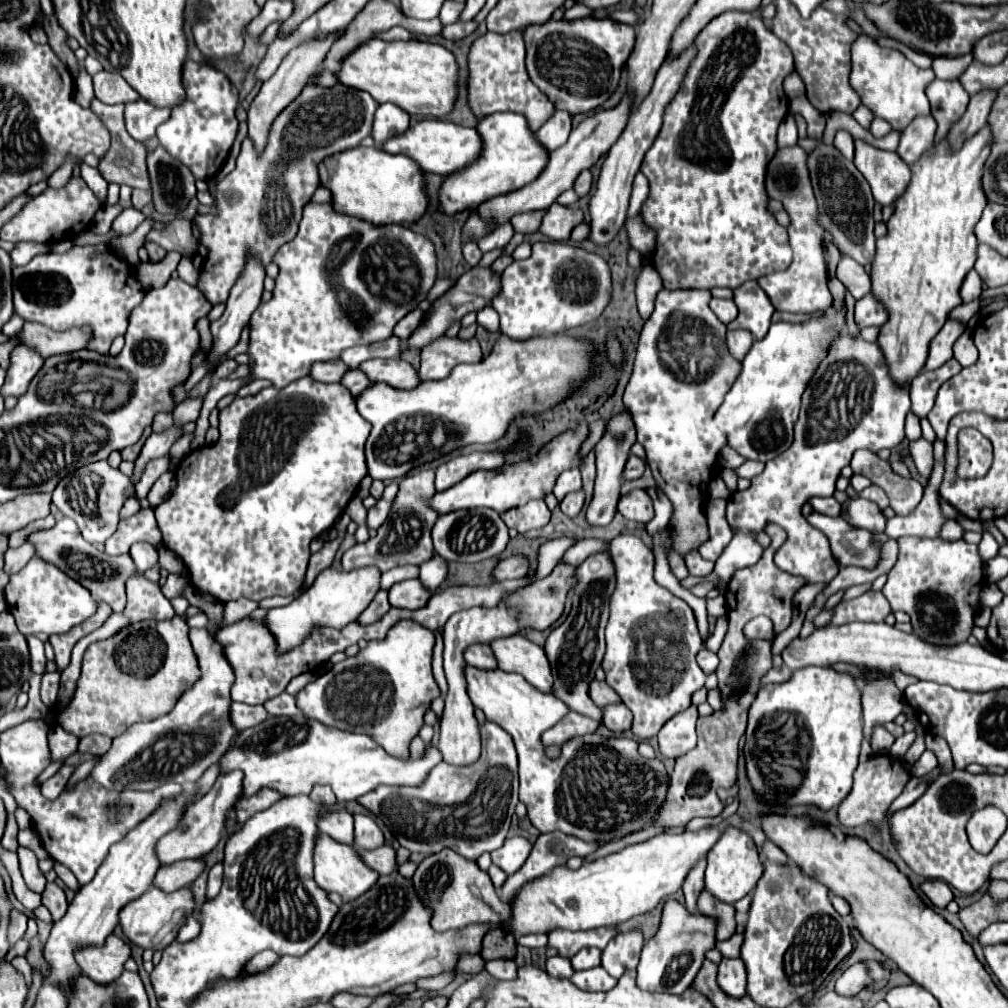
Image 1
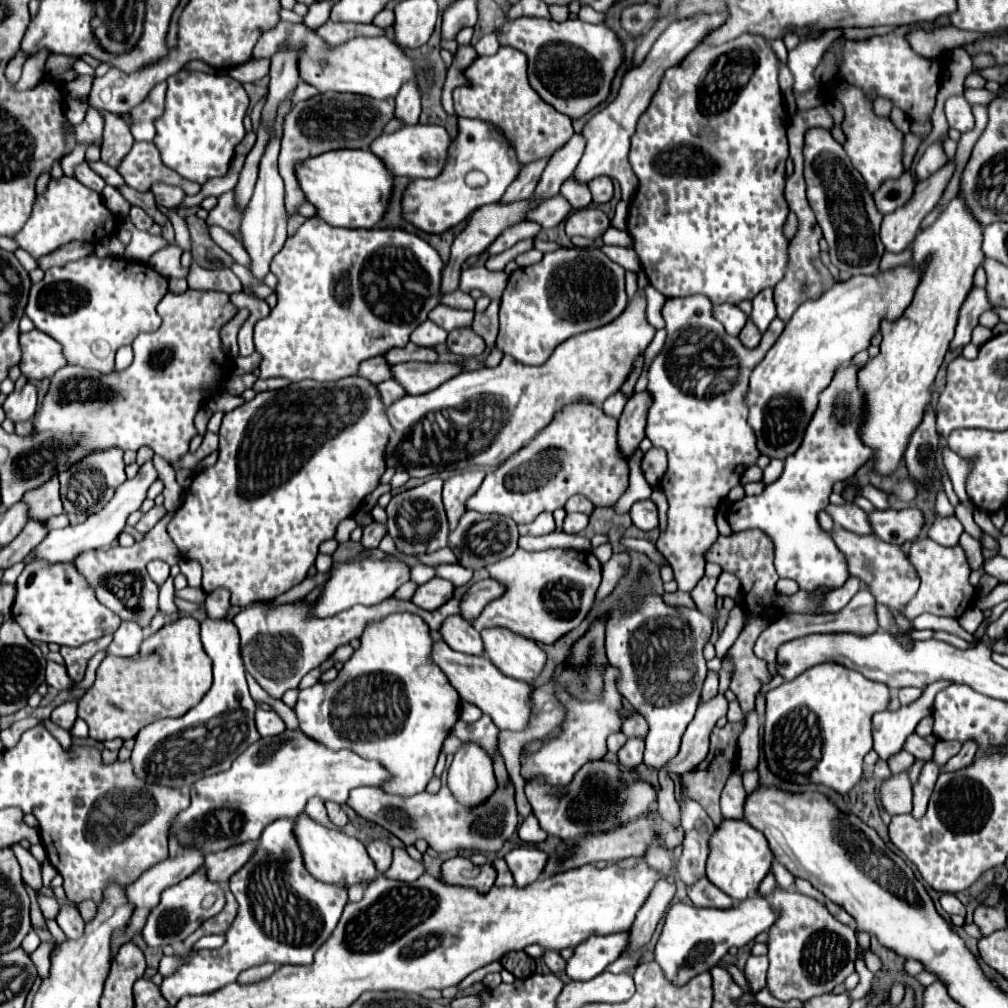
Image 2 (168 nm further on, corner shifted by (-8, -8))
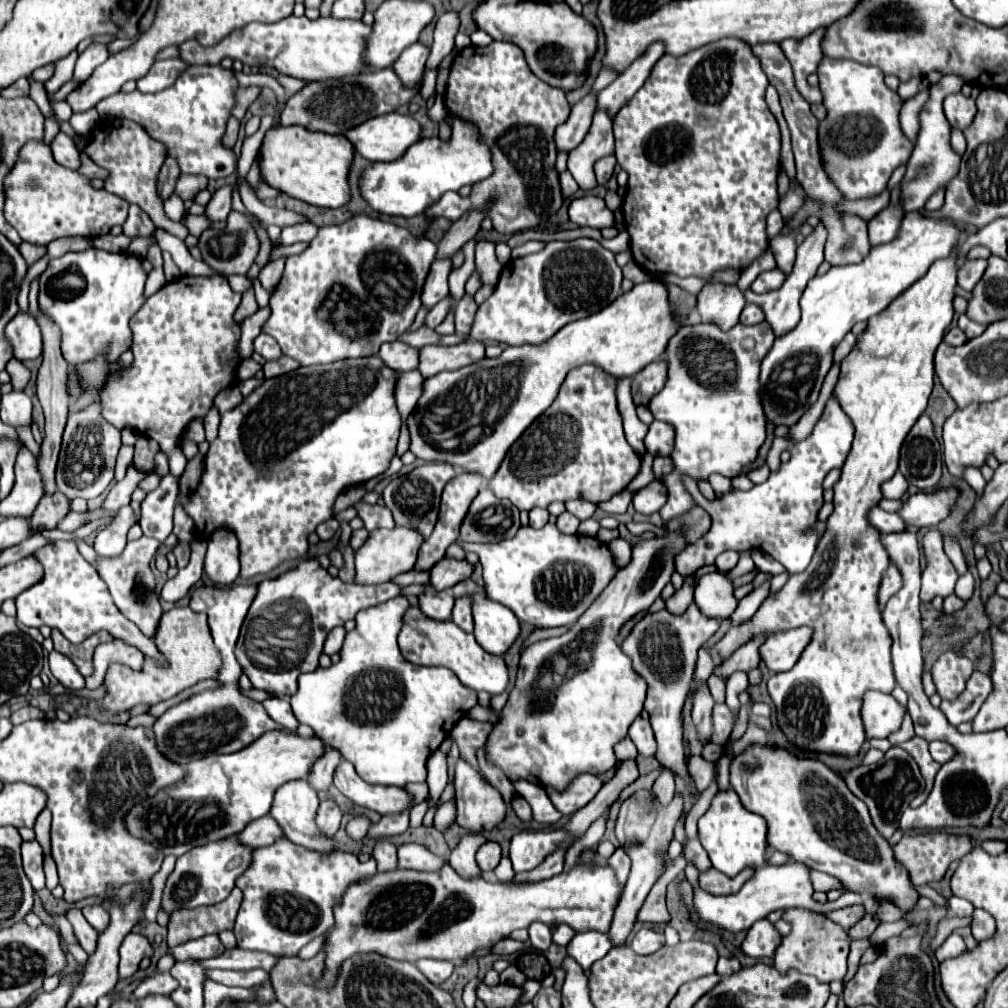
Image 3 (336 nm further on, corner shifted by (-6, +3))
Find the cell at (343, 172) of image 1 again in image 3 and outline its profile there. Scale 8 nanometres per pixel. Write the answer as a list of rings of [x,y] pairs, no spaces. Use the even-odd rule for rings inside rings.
[[[273,124],[259,148],[259,176],[279,192],[321,208],[339,208],[349,202],[347,172],[353,146],[343,134],[311,132],[303,126]]]

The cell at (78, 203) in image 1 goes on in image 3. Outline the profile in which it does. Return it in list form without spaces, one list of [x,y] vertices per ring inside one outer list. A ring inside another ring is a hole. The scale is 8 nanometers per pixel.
[[[27,142],[15,166],[5,176],[5,220],[25,242],[49,244],[63,236],[97,238],[127,220],[129,202],[115,194],[93,190],[89,178],[59,166],[45,142]]]

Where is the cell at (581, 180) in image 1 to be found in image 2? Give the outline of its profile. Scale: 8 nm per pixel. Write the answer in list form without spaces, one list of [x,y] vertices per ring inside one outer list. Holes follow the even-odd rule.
[[[597,177],[595,181],[591,181],[589,191],[593,195],[593,203],[607,203],[613,197],[613,183],[609,177]]]

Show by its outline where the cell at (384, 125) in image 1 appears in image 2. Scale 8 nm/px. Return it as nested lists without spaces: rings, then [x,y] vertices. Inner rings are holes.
[[[407,85],[407,89],[403,89],[403,93],[399,93],[399,97],[395,99],[395,119],[399,119],[403,125],[417,125],[419,115],[421,97],[419,93],[415,93],[415,89],[411,89],[411,85]]]

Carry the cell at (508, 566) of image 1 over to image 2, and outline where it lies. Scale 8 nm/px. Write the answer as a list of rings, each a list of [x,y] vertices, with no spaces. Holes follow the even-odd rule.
[[[491,577],[473,583],[469,591],[463,595],[463,619],[473,621],[475,617],[479,617],[479,613],[487,603],[491,603],[493,599],[499,599],[505,591],[507,587],[501,581]]]

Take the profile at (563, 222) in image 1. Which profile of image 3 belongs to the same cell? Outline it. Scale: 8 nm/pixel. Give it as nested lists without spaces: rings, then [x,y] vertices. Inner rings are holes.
[[[599,196],[575,198],[569,206],[569,218],[577,226],[591,226],[597,230],[615,226],[613,212],[605,206],[605,200]]]

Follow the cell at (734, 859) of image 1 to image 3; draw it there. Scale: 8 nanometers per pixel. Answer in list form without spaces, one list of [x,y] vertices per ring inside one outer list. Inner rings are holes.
[[[731,788],[719,790],[709,810],[699,818],[699,840],[707,850],[711,864],[727,876],[737,876],[745,866],[759,868],[765,864],[767,824],[761,816],[745,810]]]

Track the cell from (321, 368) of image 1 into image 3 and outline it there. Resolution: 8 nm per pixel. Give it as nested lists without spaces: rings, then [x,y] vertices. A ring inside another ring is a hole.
[[[391,342],[383,344],[379,350],[379,356],[383,362],[399,372],[415,370],[419,366],[419,350],[413,346],[407,346],[405,342]]]

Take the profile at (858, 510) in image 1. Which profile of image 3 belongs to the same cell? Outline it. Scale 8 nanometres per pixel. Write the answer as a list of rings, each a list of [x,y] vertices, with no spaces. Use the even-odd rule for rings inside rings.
[[[937,488],[933,492],[919,492],[903,504],[899,516],[907,522],[907,526],[937,526],[949,516],[959,496],[961,492],[957,488]]]

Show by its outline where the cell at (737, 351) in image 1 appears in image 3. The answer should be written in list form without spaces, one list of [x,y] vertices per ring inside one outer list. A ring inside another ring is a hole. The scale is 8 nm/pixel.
[[[747,304],[741,312],[741,324],[759,324],[765,320],[765,314],[763,310],[757,306],[757,304]]]

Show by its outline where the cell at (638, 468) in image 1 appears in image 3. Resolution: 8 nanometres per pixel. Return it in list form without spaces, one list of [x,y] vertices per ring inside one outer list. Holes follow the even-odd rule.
[[[655,420],[649,426],[649,432],[645,436],[645,446],[647,446],[647,452],[651,452],[653,456],[669,456],[675,446],[673,426],[667,422]]]

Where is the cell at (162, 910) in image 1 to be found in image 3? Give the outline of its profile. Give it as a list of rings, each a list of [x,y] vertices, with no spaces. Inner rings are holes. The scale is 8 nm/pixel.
[[[237,836],[223,838],[217,842],[207,842],[205,846],[197,846],[189,850],[189,854],[183,854],[181,858],[177,858],[175,870],[167,878],[161,908],[167,912],[173,912],[177,908],[197,908],[201,904],[223,902],[231,894],[235,880],[251,864],[251,852],[253,850],[241,844]]]

